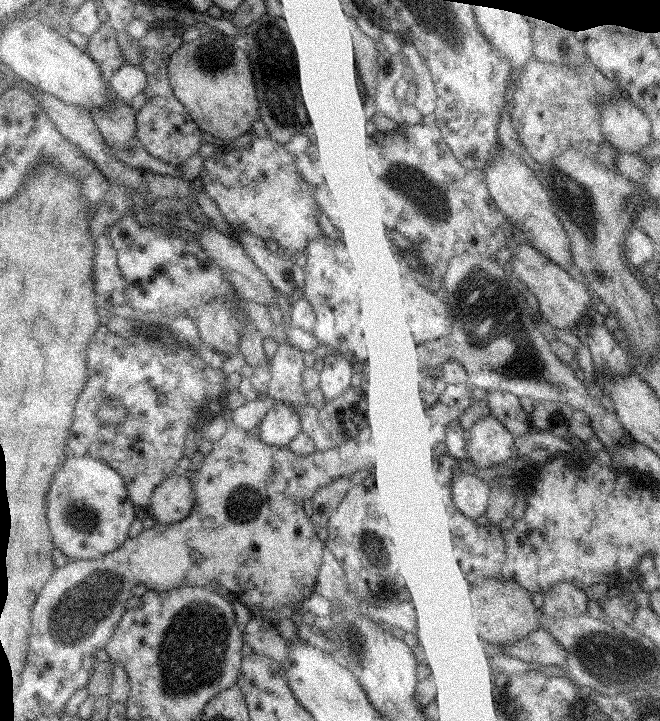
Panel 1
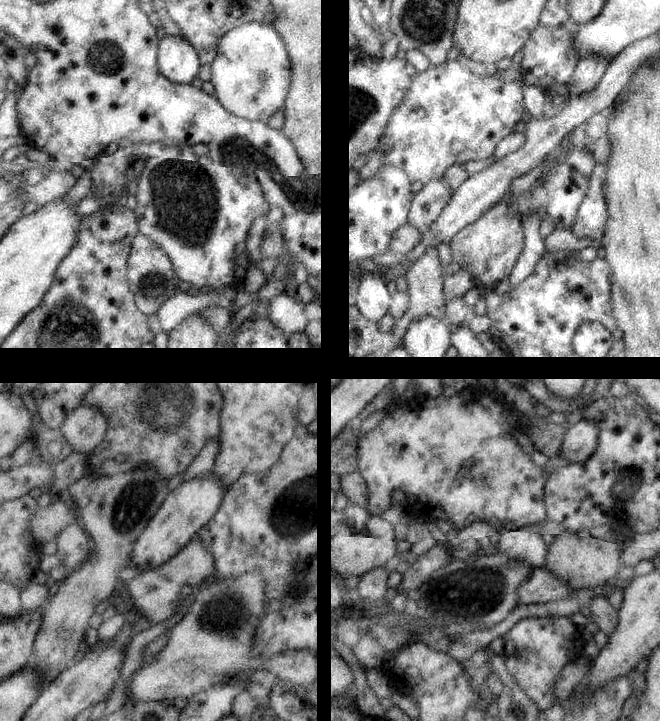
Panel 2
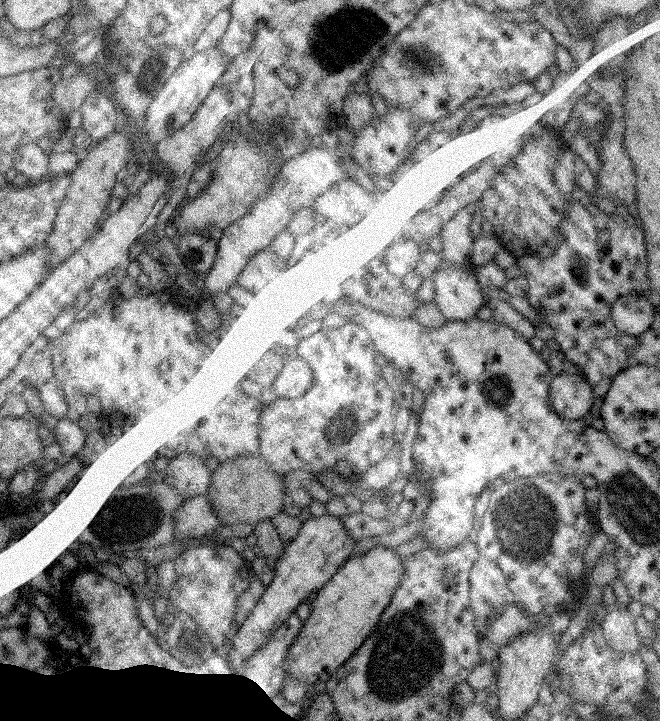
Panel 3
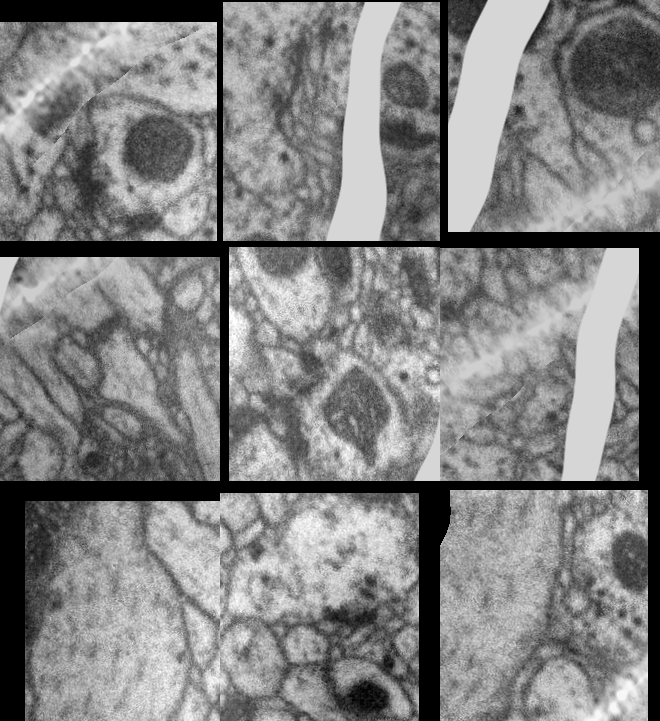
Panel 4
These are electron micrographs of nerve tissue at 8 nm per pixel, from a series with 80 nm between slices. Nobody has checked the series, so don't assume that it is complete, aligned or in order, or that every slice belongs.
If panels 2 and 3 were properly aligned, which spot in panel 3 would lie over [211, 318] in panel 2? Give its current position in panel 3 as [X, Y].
[546, 643]

